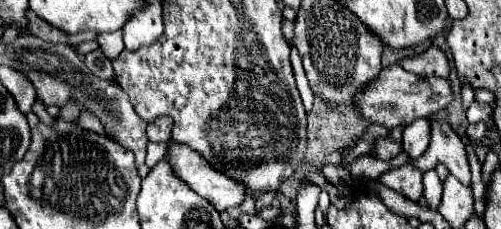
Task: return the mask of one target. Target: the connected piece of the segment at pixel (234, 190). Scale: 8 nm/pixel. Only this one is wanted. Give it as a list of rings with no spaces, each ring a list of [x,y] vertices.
[[[169,145],[165,159],[169,159],[173,171],[217,211],[225,211],[243,203],[247,187],[209,165],[197,151],[185,145]]]

